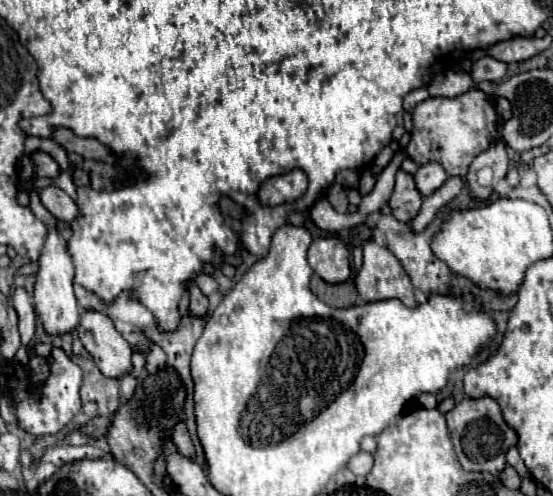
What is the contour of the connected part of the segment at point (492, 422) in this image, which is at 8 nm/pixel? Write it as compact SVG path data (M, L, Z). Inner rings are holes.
M466 398L466 400L458 402L454 406L454 410L450 410L446 414L446 422L448 422L450 440L454 444L458 464L464 470L490 472L494 476L498 476L502 472L502 468L506 466L506 458L504 458L506 450L516 444L518 436L502 420L502 412L500 412L496 400L490 400L490 398L482 398L482 400Z

